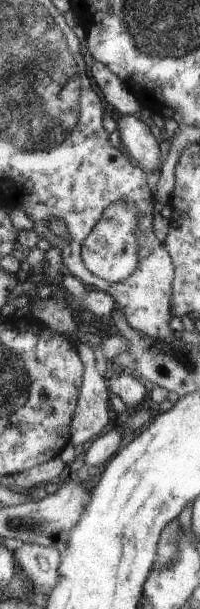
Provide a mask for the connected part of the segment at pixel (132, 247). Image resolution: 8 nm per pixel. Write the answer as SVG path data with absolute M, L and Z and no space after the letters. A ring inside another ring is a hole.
M119 199L113 205L109 205L103 211L103 217L98 221L97 225L88 233L87 239L81 245L81 259L85 267L103 279L103 281L111 283L121 283L127 277L131 277L137 270L137 253L140 246L137 245L137 209L133 203Z

